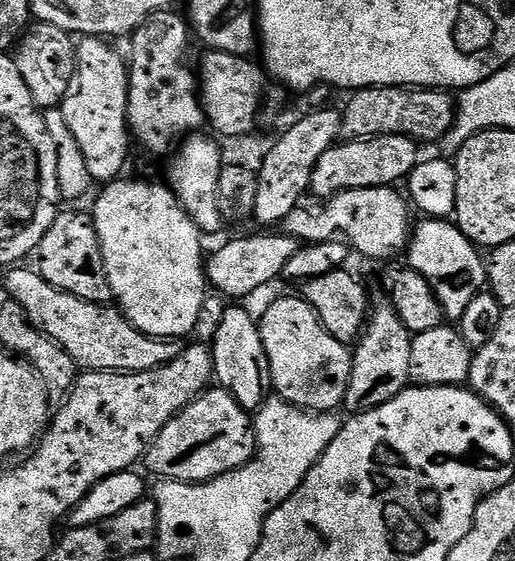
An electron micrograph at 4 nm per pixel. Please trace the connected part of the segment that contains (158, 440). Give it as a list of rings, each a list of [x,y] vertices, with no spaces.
[[[207,389],[193,399],[178,415],[173,415],[160,429],[160,433],[150,442],[144,456],[144,464],[157,478],[171,483],[207,483],[229,471],[239,471],[245,463],[254,458],[258,441],[254,433],[251,412],[245,411],[227,391]]]

